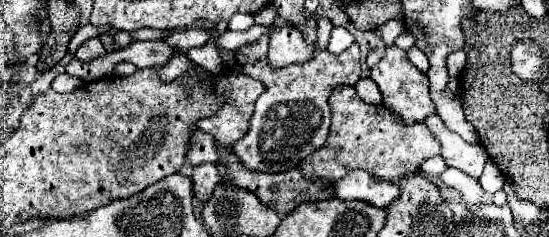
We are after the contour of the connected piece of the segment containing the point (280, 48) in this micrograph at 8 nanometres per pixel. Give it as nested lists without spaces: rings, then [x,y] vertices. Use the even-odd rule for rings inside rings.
[[[284,25],[270,35],[268,61],[272,67],[304,63],[310,61],[312,55],[314,55],[314,45],[306,43],[304,35],[292,25]]]

